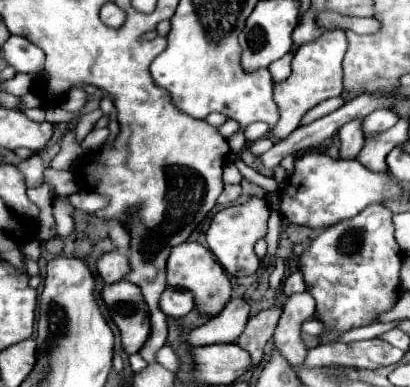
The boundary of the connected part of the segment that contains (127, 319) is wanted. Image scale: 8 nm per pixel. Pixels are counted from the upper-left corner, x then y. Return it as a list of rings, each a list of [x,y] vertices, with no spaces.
[[[120,280],[102,290],[102,300],[114,312],[112,320],[120,328],[126,354],[136,354],[150,336],[150,314],[142,290],[128,280]]]

